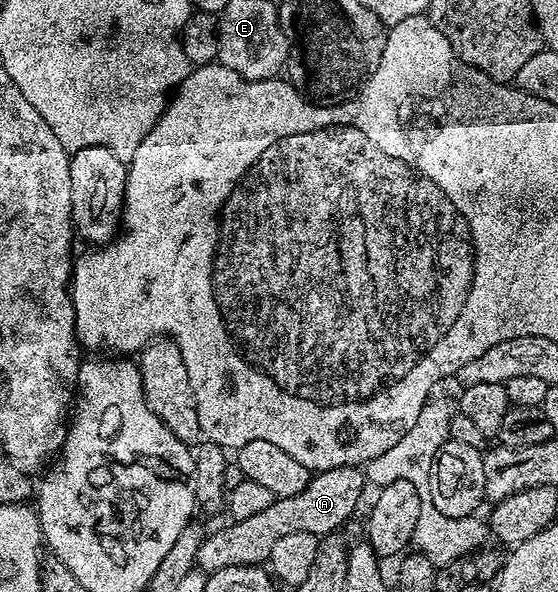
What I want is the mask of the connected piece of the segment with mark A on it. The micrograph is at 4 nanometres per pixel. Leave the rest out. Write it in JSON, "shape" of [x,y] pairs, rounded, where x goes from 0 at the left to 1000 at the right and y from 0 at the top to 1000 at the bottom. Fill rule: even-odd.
{"shape":[[[638,785],[565,797],[541,833],[496,841],[475,863],[446,873],[443,880],[409,880],[389,897],[375,895],[355,926],[351,958],[366,968],[414,958],[464,958],[478,953],[484,927],[491,927],[491,919],[518,900],[563,900],[568,907],[579,907],[608,899],[609,889],[636,867],[652,836],[652,823],[654,797]]]}

